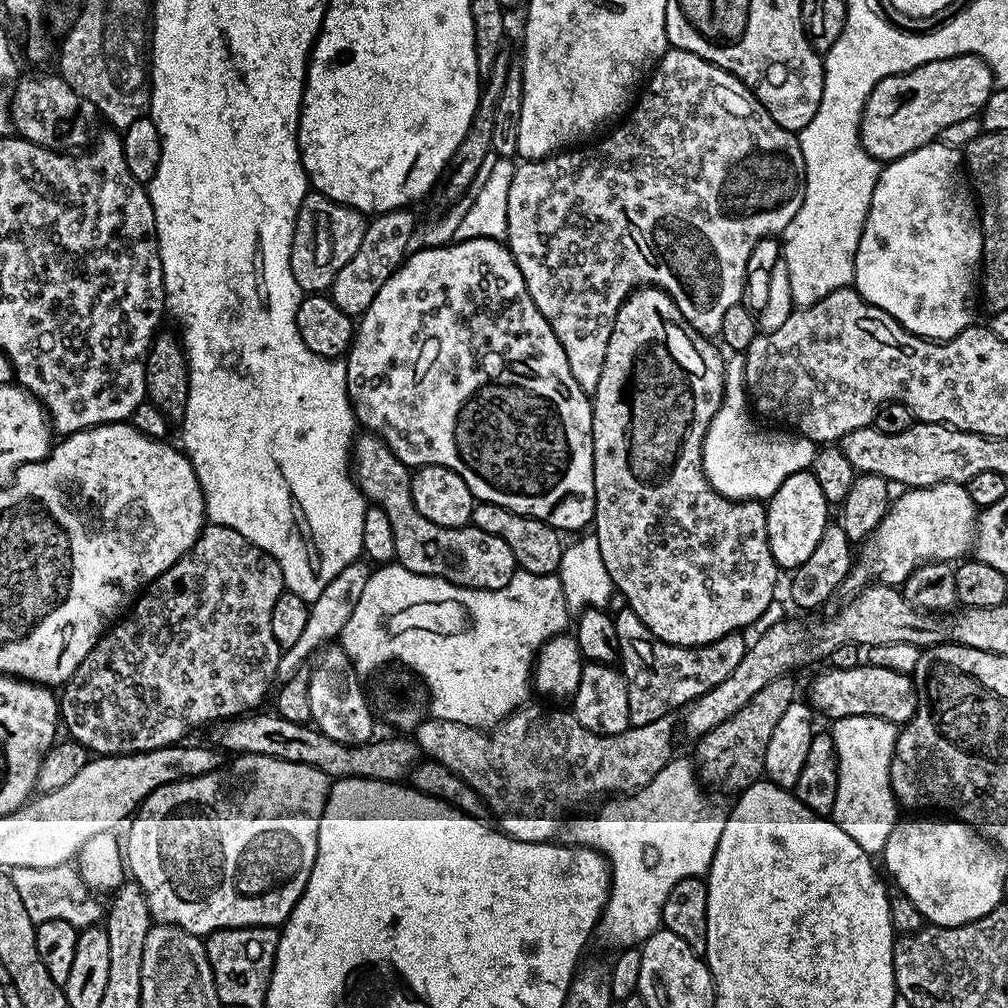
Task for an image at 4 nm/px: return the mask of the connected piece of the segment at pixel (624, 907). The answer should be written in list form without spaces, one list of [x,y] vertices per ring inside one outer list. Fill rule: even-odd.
[[[673,758],[665,768],[658,770],[658,774],[645,788],[609,799],[612,801],[602,805],[593,816],[580,816],[577,820],[567,821],[562,832],[563,839],[572,846],[594,849],[610,865],[612,887],[608,894],[608,905],[598,925],[599,931],[604,931],[610,943],[619,946],[643,945],[655,932],[661,931],[662,906],[666,906],[670,890],[674,890],[682,878],[707,877],[718,838],[722,838],[725,817],[708,809],[703,794],[693,765],[689,761],[687,764],[684,760]]]

